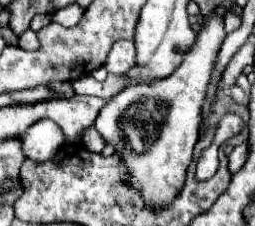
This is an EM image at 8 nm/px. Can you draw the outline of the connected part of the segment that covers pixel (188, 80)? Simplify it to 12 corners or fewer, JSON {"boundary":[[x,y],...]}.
{"boundary":[[207,16],[167,78],[131,84],[95,120],[125,184],[179,196],[223,40]]}

